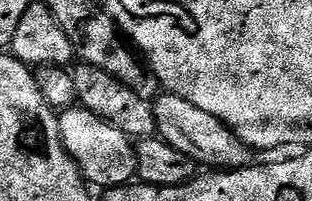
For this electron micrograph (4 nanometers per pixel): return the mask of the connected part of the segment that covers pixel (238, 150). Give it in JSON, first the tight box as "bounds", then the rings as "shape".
{"bounds":[152,93,252,171],"shape":[[[169,93],[159,94],[152,106],[156,117],[157,138],[180,149],[180,153],[188,156],[199,168],[238,171],[242,167],[251,166],[252,148],[240,141],[240,137],[236,137],[228,125],[212,117],[212,113],[204,113],[204,109],[192,105],[192,101],[184,101],[184,97]]]}

